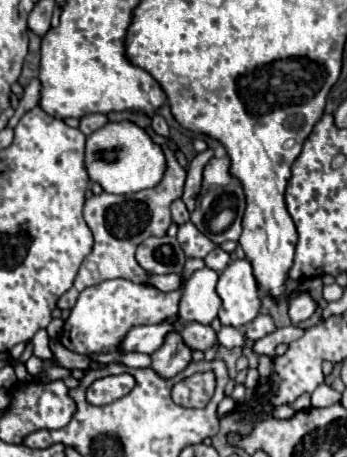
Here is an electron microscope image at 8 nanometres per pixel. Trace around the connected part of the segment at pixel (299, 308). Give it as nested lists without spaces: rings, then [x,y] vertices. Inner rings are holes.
[[[300,291],[292,301],[290,301],[290,319],[292,319],[292,324],[300,323],[304,319],[308,319],[314,311],[316,311],[318,303],[310,297],[308,291]]]

